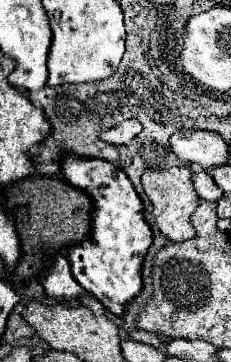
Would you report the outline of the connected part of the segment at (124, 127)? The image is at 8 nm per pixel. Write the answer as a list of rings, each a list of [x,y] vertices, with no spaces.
[[[129,119],[129,121],[123,121],[123,123],[111,127],[109,131],[103,131],[101,141],[111,143],[111,145],[127,145],[139,133],[141,133],[141,123],[137,119]]]

